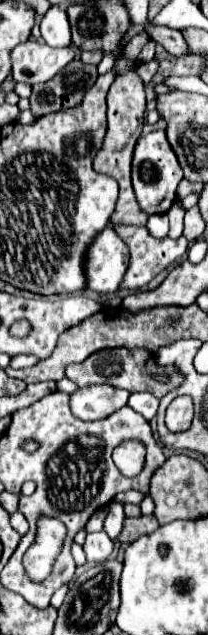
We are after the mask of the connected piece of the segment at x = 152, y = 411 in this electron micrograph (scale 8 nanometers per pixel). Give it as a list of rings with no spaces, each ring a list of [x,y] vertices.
[[[132,393],[128,399],[128,405],[140,413],[142,417],[146,417],[148,421],[156,415],[158,411],[158,399],[152,393]]]

